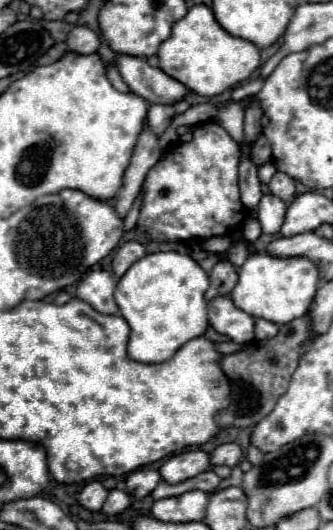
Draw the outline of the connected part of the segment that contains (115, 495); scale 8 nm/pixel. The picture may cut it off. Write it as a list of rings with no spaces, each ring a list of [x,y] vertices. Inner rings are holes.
[[[110,490],[104,506],[102,506],[102,512],[104,514],[120,514],[124,512],[126,508],[130,506],[130,496],[122,490]]]

